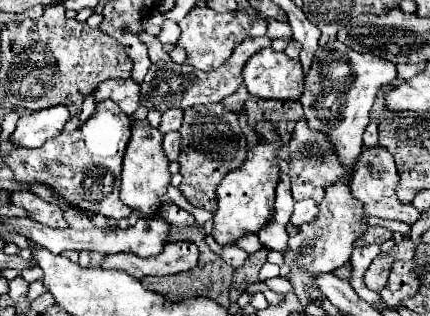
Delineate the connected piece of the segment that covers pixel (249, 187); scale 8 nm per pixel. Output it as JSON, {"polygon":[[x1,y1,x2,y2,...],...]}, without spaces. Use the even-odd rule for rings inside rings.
{"polygon":[[261,123,257,125,257,131,265,137,265,141,259,141,259,145,255,147,255,151,247,153,247,161,241,165,241,169,237,171,231,171,217,187,217,205,219,209,215,211,215,217,213,217,213,223,215,223,215,229,213,229,213,237,219,245,235,245,241,237,245,237,247,233,257,233,271,217,273,217,273,201,275,201,275,185,279,181,279,167,275,163,275,157,277,157,277,149,279,149,279,143,277,143,277,133,273,129,273,125,269,123]]}

